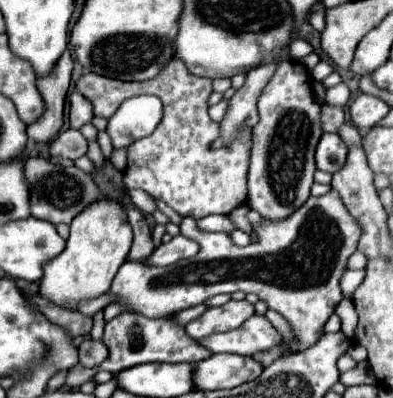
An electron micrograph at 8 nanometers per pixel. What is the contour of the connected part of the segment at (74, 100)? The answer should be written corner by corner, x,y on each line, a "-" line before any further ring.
72,92
70,94
70,114
68,114
68,126
78,130
84,124
88,124
92,120
92,106
90,102
86,102
86,98
82,98
82,94

